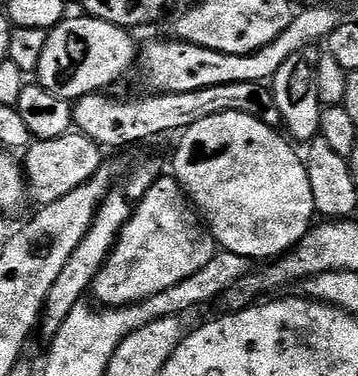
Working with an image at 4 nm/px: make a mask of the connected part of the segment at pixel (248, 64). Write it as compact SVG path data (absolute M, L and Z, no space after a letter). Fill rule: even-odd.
M280 40L264 45L251 55L233 55L232 53L216 53L212 49L204 49L200 45L169 41L170 43L154 43L143 50L140 63L150 70L150 83L155 92L184 93L199 91L216 85L232 85L233 83L266 83L273 80L276 73L284 66L284 52Z

